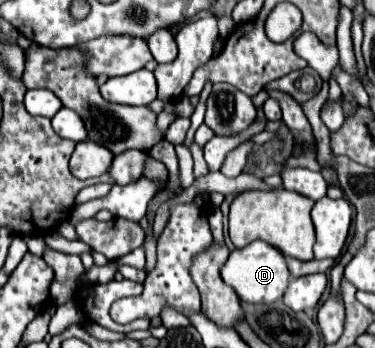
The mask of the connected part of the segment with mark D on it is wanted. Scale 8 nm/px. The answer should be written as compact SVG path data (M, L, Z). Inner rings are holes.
M254 241L242 249L234 249L228 257L228 261L222 267L222 279L238 293L240 301L246 303L272 303L282 299L288 281L290 271L286 267L286 257L276 251L272 245L264 241Z

